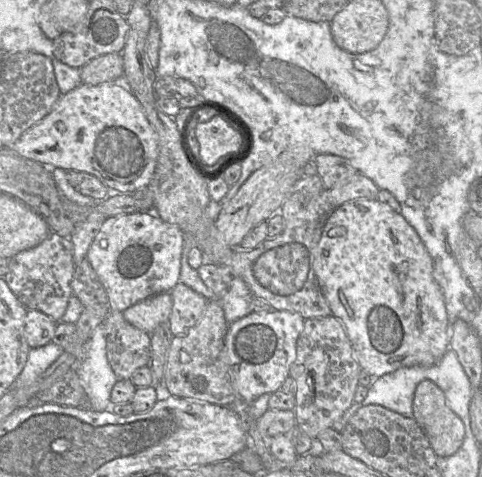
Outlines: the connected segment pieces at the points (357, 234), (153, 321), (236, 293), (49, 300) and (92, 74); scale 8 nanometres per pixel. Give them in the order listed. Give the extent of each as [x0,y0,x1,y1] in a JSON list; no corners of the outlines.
[[313,199,450,377],[123,292,173,334],[216,277,253,324],[4,233,74,323],[80,53,124,85]]

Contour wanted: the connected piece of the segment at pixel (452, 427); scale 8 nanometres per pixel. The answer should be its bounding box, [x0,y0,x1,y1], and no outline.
[413,380,465,457]

